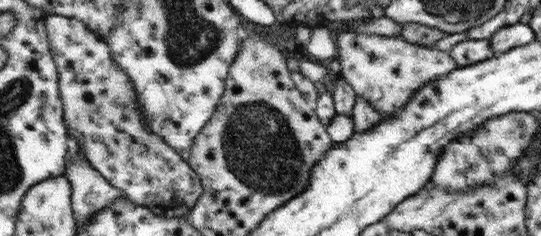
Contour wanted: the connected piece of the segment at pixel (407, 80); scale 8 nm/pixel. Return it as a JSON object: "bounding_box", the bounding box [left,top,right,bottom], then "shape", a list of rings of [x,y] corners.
{"bounding_box":[336,31,458,118],"shape":[[[347,31],[336,36],[336,40],[338,57],[344,65],[340,71],[341,77],[352,84],[359,98],[367,99],[386,118],[403,108],[421,85],[458,68],[446,51],[417,46],[400,37]]]}

